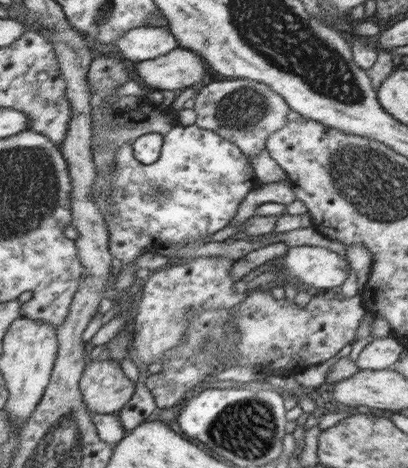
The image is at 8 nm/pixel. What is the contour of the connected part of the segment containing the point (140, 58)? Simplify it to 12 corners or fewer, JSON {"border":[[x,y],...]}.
{"border":[[135,28],[114,42],[135,64],[177,45],[165,28]]}

